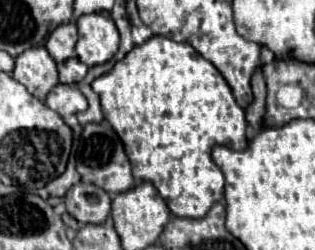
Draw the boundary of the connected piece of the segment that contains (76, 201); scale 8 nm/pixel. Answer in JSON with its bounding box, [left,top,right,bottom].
[64,185,110,223]

